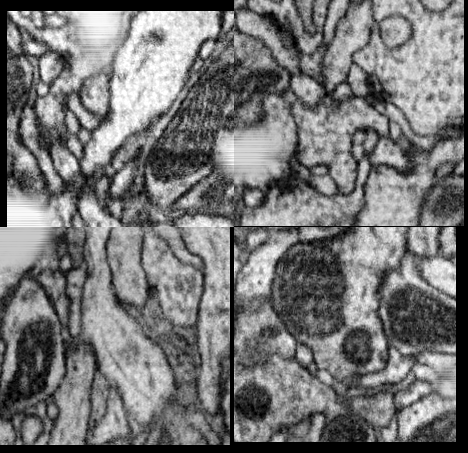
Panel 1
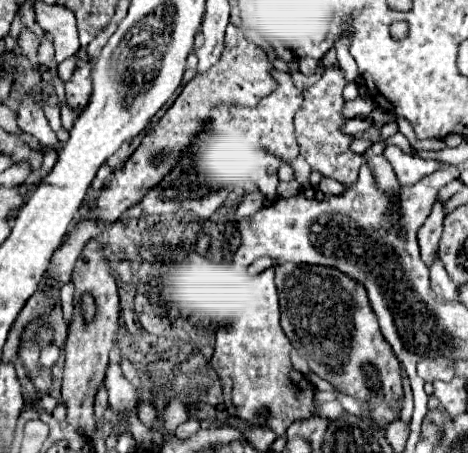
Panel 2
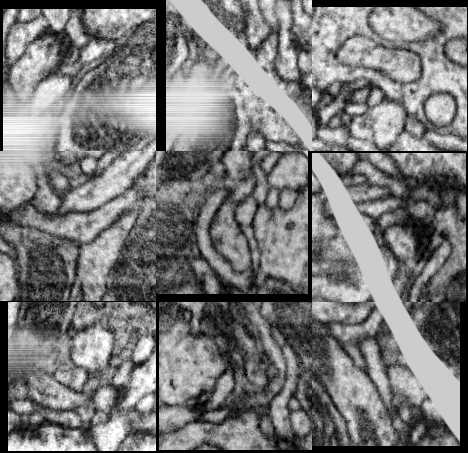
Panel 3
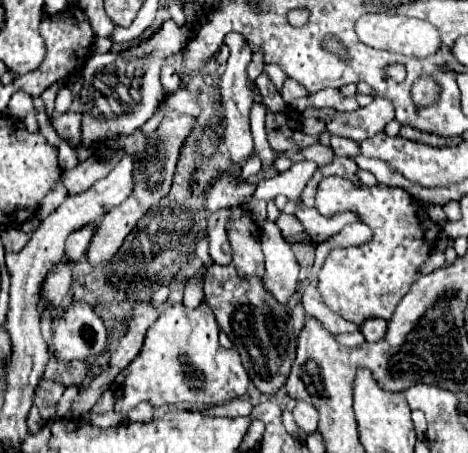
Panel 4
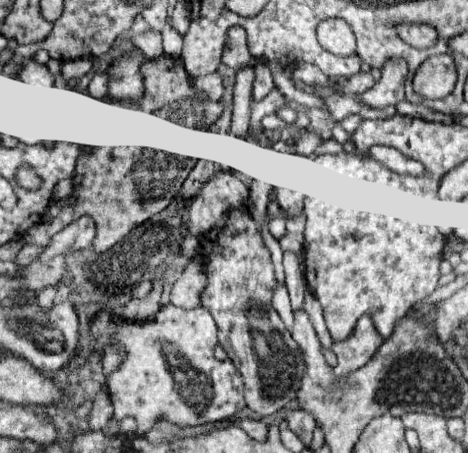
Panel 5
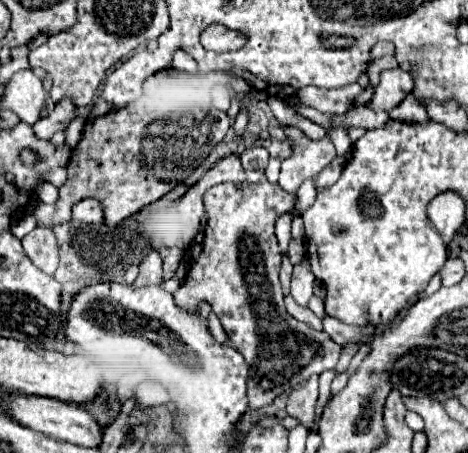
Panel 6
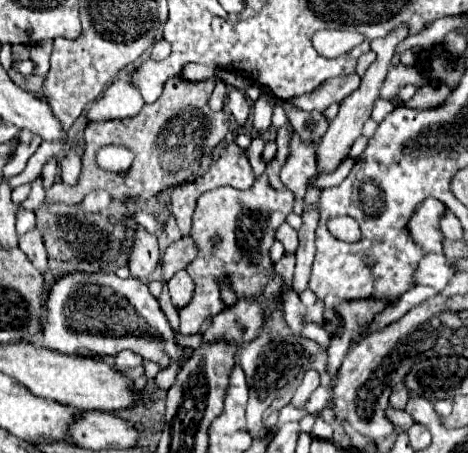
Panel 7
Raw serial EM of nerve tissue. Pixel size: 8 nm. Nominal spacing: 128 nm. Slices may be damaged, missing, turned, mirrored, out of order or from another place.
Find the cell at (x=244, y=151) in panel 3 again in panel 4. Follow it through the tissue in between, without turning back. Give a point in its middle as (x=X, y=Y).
(x=238, y=95)

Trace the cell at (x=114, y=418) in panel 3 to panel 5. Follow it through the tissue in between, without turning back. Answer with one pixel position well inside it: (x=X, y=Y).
(x=169, y=368)

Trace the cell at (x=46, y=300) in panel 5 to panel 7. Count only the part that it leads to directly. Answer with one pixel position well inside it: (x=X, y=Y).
(x=32, y=246)

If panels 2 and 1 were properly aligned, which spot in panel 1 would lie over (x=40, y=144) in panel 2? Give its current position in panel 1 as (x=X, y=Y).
(x=46, y=154)

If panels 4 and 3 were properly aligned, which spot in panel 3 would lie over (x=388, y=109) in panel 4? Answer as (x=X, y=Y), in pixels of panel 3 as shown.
(x=401, y=104)

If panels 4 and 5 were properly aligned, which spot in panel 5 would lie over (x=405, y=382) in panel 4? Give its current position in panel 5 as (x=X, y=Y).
(x=401, y=401)

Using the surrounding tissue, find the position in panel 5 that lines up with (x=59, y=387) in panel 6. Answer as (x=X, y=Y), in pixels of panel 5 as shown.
(x=56, y=401)

